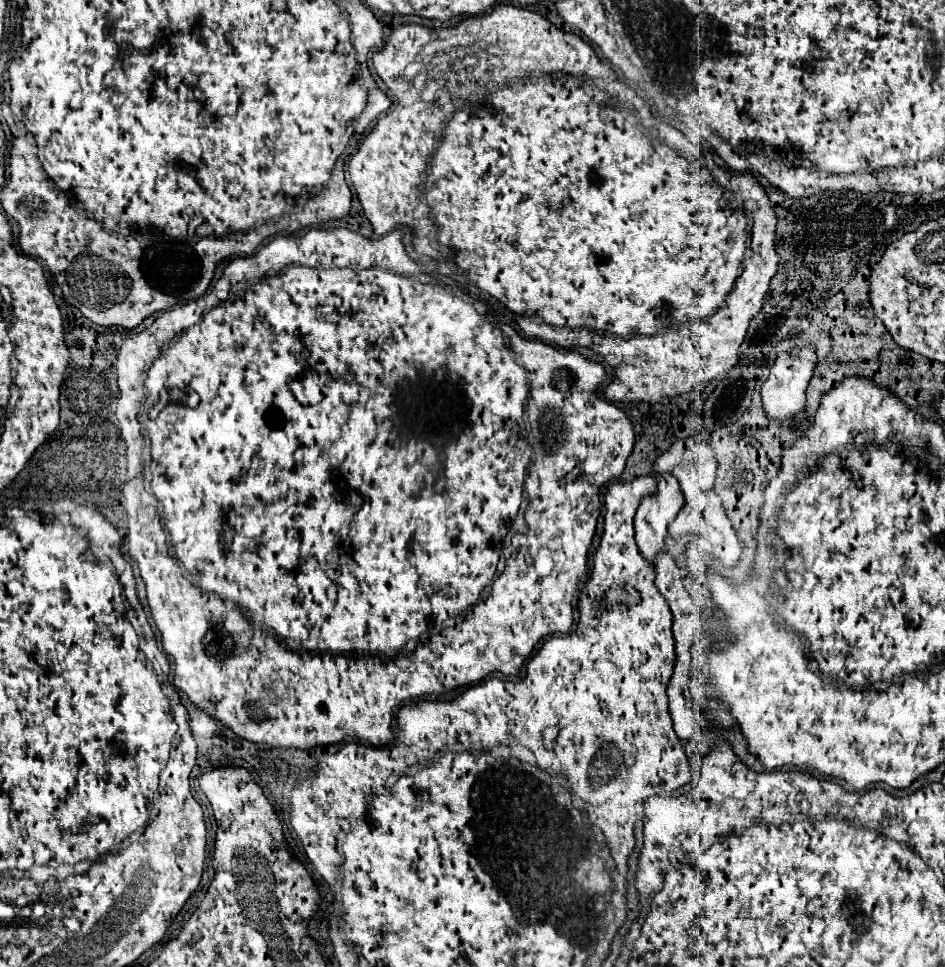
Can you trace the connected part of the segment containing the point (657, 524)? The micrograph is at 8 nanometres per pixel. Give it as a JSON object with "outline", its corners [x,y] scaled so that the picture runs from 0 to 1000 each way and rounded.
{"outline":[[[692,489],[692,493],[696,497],[694,510],[679,514],[671,535],[673,562],[677,566],[677,572],[681,572],[681,576],[688,582],[692,582],[694,572],[703,568],[707,541],[715,535],[715,531],[724,522],[720,502],[709,489],[703,489],[703,491]]]}

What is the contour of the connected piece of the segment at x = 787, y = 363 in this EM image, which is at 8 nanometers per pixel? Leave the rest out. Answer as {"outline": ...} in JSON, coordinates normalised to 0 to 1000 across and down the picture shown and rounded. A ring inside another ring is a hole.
{"outline":[[[851,357],[851,359],[840,359],[834,363],[825,363],[821,367],[821,373],[815,380],[815,390],[806,398],[806,415],[808,415],[808,425],[817,433],[832,433],[840,431],[844,425],[851,423],[851,404],[859,392],[859,384],[863,380],[863,361],[861,357]]]}

